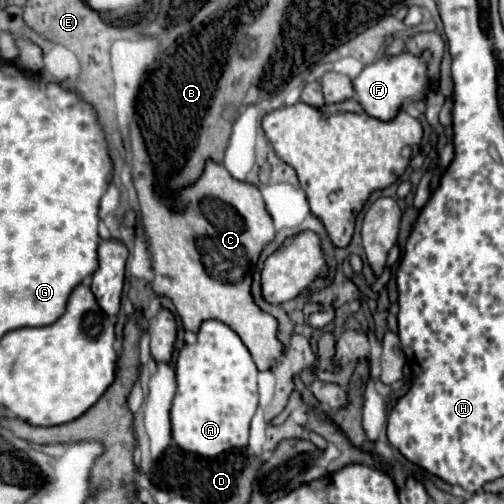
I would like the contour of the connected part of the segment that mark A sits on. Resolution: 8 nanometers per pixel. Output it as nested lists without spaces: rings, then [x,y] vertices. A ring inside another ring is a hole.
[[[218,320],[202,322],[196,344],[184,344],[176,358],[176,396],[172,404],[172,442],[186,452],[194,452],[204,458],[214,458],[230,448],[244,448],[248,444],[250,420],[258,408],[258,386],[256,386],[258,368],[240,340],[240,336]]]

